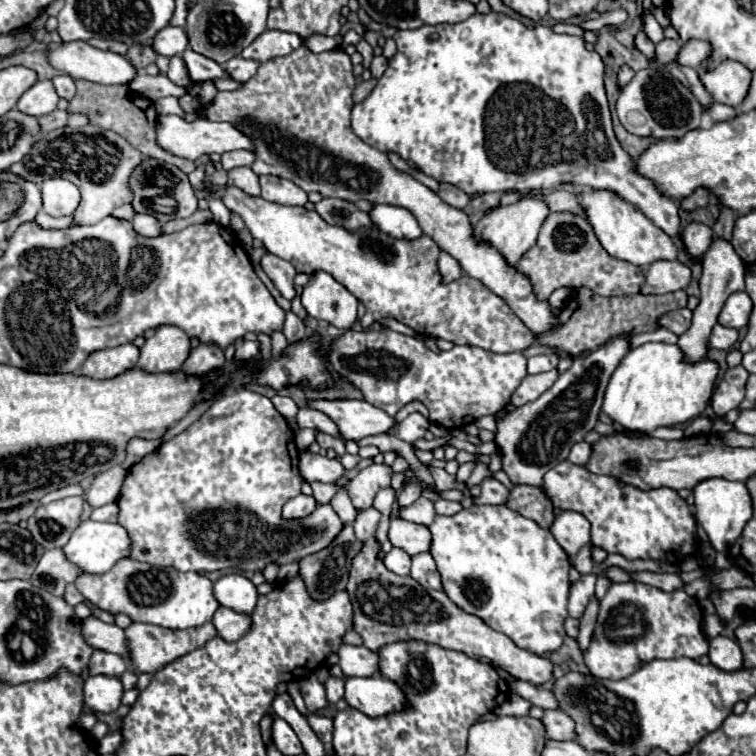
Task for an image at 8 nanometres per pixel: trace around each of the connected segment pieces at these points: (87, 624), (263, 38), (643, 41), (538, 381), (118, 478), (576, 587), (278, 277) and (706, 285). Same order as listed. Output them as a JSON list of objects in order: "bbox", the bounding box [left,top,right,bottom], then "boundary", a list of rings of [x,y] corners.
[{"bbox":[81,617,131,663],"boundary":[[[89,617],[89,619],[81,621],[81,625],[83,625],[83,637],[87,639],[89,645],[93,645],[95,649],[103,649],[103,651],[109,651],[109,653],[117,653],[127,663],[131,663],[131,651],[127,647],[125,629],[121,629],[117,625],[103,623],[97,617]]]},{"bbox":[241,29,303,63],"boundary":[[[267,29],[249,47],[245,47],[241,51],[241,57],[255,59],[255,61],[263,63],[263,61],[269,61],[273,57],[281,57],[281,55],[293,53],[295,49],[301,47],[301,43],[303,43],[301,37],[295,35],[295,33]]]},{"bbox":[635,31,655,57],"boundary":[[[639,31],[637,37],[635,37],[635,47],[645,55],[645,57],[653,57],[653,51],[655,51],[655,45],[649,41],[649,37],[645,35],[645,31]]]},{"bbox":[511,369,559,407],"boundary":[[[557,369],[547,371],[547,373],[539,373],[539,375],[527,375],[523,379],[523,383],[511,395],[511,405],[521,407],[521,405],[525,405],[529,401],[535,401],[541,393],[545,393],[555,383],[557,377],[559,377]]]},{"bbox":[87,465,127,507],"boundary":[[[115,465],[99,473],[87,491],[87,503],[91,507],[103,507],[107,503],[115,503],[115,499],[119,499],[119,491],[123,489],[125,477],[127,469],[123,469],[121,465]]]},{"bbox":[569,575,597,619],"boundary":[[[583,575],[579,581],[575,581],[571,585],[571,593],[569,593],[569,615],[579,619],[583,615],[583,611],[587,609],[587,603],[591,601],[591,595],[595,593],[595,579],[597,575]]]},{"bbox":[261,253,297,299],"boundary":[[[265,253],[261,257],[261,267],[267,273],[267,277],[273,281],[273,285],[281,291],[281,295],[285,299],[293,299],[295,297],[293,279],[295,279],[297,271],[295,271],[295,267],[291,263],[287,263],[285,259],[279,259],[277,255]]]},{"bbox":[679,239,745,361],"boundary":[[[715,239],[711,247],[707,249],[707,253],[703,255],[703,275],[701,275],[701,303],[699,307],[693,311],[693,323],[689,327],[687,333],[683,333],[679,337],[679,347],[685,353],[687,361],[699,361],[707,357],[707,341],[709,341],[709,333],[713,329],[713,325],[717,323],[717,315],[725,303],[725,299],[735,293],[735,291],[743,291],[745,289],[745,263],[739,259],[739,255],[735,253],[733,245],[727,239]]]}]

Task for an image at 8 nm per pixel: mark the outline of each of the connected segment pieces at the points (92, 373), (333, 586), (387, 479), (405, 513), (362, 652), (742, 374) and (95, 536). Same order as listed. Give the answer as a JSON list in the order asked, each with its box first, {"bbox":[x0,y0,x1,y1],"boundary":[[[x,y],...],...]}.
[{"bbox":[81,343,139,379],"boundary":[[[133,343],[119,345],[113,349],[101,349],[87,357],[81,367],[81,375],[91,379],[109,379],[133,369],[139,359],[139,349]]]},{"bbox":[299,523,363,599],"boundary":[[[345,523],[343,531],[335,537],[331,547],[307,555],[299,563],[299,573],[305,579],[305,585],[315,599],[327,599],[335,591],[347,587],[347,575],[351,569],[351,559],[359,555],[363,541],[357,541],[353,525]]]},{"bbox":[347,465,393,509],"boundary":[[[369,465],[363,469],[349,485],[347,491],[351,495],[351,501],[357,509],[369,509],[373,505],[375,495],[379,489],[385,489],[391,485],[393,469],[389,465]]]},{"bbox":[399,497,437,525],"boundary":[[[419,497],[411,507],[405,507],[405,509],[399,511],[401,519],[407,519],[407,521],[413,521],[413,523],[419,523],[419,525],[431,525],[435,515],[437,513],[435,513],[433,501],[425,499],[425,497]]]},{"bbox":[337,645,379,677],"boundary":[[[341,645],[337,651],[345,677],[379,677],[379,655],[367,647]]]},{"bbox":[711,365,749,417],"boundary":[[[741,365],[727,369],[727,373],[717,383],[713,399],[711,399],[711,407],[717,417],[725,417],[731,409],[737,409],[741,405],[741,401],[745,399],[747,377],[749,373]]]},{"bbox":[63,521,131,573],"boundary":[[[83,521],[63,551],[85,573],[107,573],[119,559],[131,555],[131,537],[119,523]]]}]

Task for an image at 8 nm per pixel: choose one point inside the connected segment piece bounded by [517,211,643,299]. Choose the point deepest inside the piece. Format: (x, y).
(567, 254)

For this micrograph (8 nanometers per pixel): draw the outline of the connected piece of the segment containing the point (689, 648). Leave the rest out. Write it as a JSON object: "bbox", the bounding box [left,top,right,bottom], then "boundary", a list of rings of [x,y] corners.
{"bbox":[585,583,707,679],"boundary":[[[613,583],[599,603],[599,619],[585,663],[595,677],[625,679],[653,659],[699,659],[707,653],[699,603],[685,591],[665,593],[645,583]]]}

